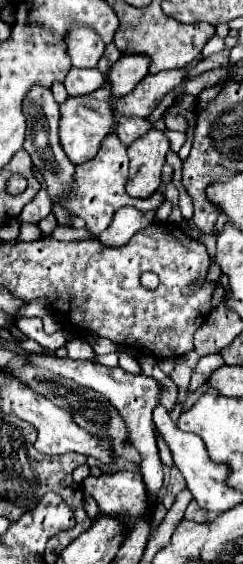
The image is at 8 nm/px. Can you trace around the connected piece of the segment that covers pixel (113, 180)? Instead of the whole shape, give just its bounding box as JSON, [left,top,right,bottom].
[64,132,128,228]

